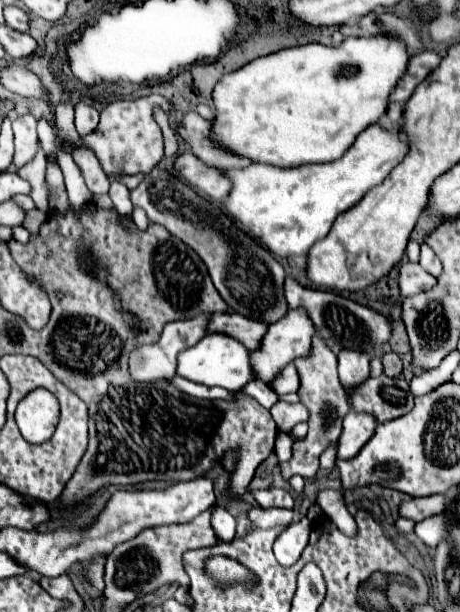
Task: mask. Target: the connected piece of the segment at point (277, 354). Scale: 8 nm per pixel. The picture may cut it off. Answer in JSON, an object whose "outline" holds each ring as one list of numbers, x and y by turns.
{"outline":[[291,309,283,319,279,319,267,329,267,335,263,335,263,343,259,343,259,351,249,351,255,379,271,383,277,377,277,373,281,373,291,361,295,361,297,357,305,357,309,353,313,335,315,327,307,317,305,309]]}

